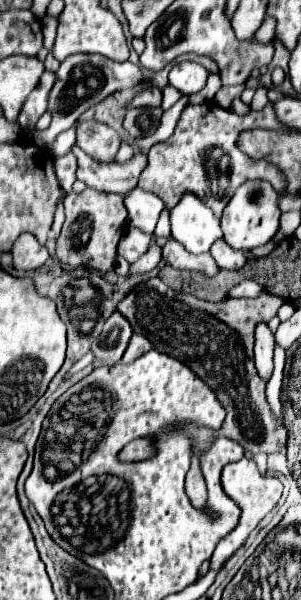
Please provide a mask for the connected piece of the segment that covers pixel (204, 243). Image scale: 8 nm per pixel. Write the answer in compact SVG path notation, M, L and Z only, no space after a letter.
M194 195L182 197L182 201L170 213L172 239L184 245L190 253L208 253L214 241L222 239L220 221L198 201Z

